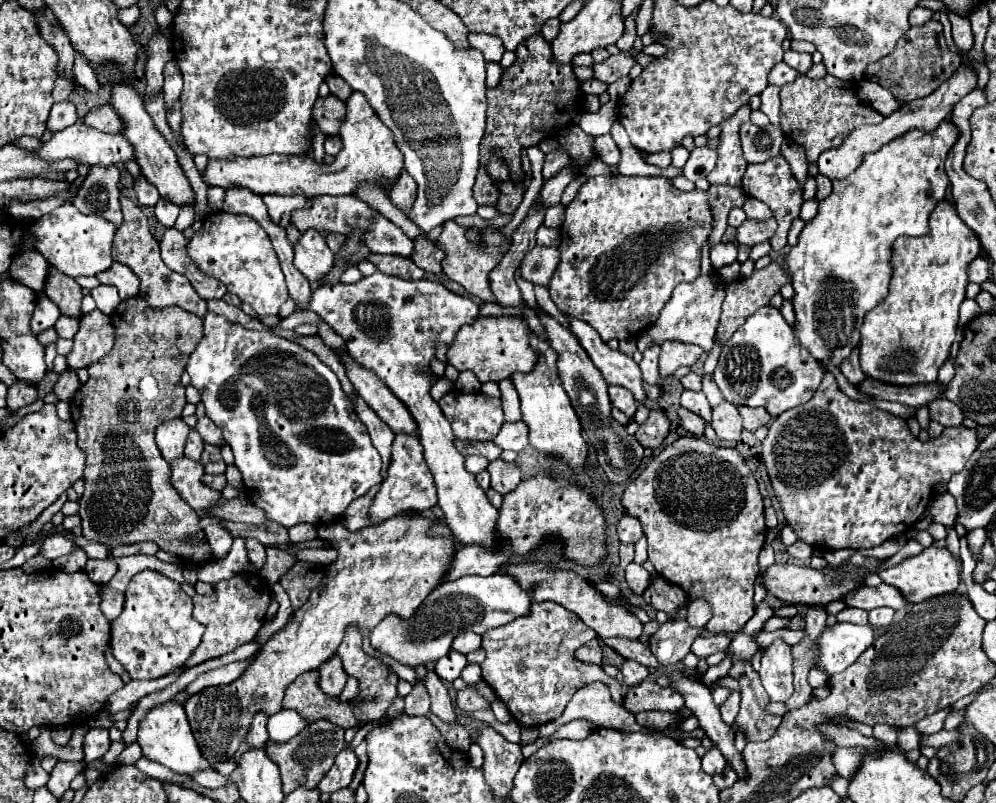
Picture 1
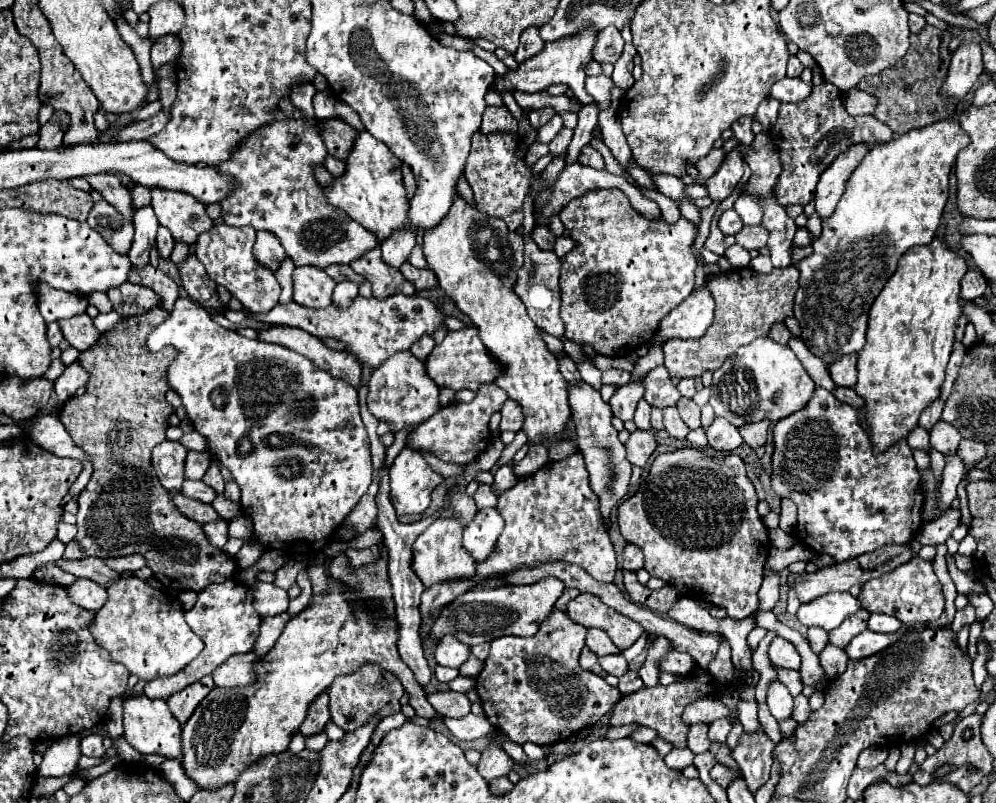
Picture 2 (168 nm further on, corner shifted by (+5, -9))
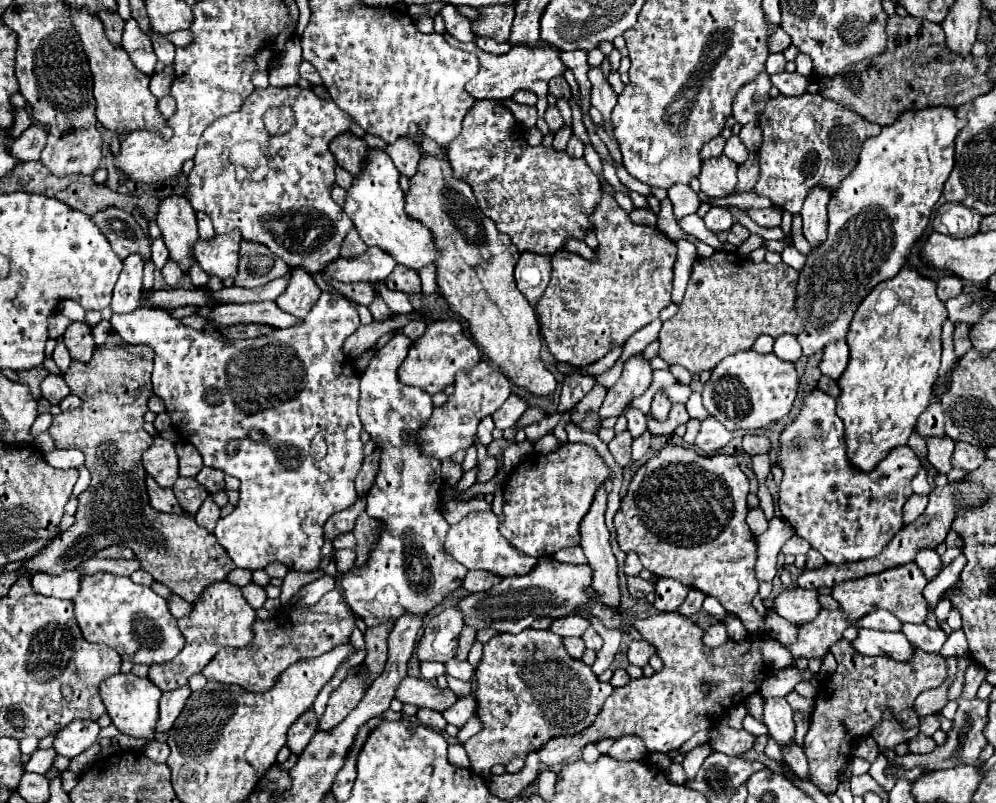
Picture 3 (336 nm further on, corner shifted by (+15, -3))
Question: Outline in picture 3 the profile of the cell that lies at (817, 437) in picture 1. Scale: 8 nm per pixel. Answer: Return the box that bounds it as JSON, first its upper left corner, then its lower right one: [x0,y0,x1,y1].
[777,390,921,564]

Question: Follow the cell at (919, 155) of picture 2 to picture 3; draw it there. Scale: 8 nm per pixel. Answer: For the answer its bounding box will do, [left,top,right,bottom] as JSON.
[795,106,965,356]

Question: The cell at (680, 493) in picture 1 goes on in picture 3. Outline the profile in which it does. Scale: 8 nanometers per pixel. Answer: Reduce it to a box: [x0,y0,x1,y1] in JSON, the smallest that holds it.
[613,446,765,636]

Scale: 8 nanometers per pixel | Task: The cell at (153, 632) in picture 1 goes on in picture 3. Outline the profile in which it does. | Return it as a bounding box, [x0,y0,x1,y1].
[73,572,185,664]

